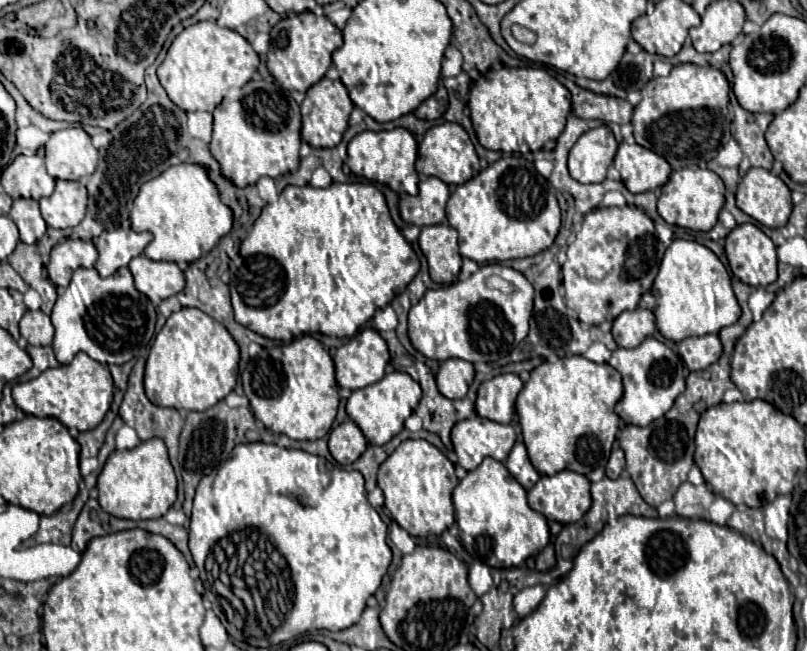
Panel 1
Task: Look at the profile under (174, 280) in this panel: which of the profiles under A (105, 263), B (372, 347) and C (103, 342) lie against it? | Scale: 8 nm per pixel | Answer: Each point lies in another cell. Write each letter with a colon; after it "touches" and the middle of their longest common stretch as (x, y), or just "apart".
A: touches (133, 258)
B: apart
C: touches (139, 290)

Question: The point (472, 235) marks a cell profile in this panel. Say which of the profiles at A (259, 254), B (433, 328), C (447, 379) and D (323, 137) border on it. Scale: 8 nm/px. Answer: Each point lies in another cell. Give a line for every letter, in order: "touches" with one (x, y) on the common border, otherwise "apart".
A: apart
B: touches (493, 263)
C: apart
D: apart

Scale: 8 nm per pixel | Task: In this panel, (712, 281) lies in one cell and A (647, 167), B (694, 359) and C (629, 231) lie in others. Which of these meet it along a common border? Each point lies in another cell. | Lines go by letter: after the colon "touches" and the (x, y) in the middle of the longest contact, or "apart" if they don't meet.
A: apart
B: touches (696, 335)
C: touches (654, 278)

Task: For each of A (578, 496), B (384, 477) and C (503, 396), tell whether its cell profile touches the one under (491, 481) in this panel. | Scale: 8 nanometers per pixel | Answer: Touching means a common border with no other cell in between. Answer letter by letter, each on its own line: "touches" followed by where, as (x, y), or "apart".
A: touches (535, 510)
B: touches (453, 503)
C: apart

